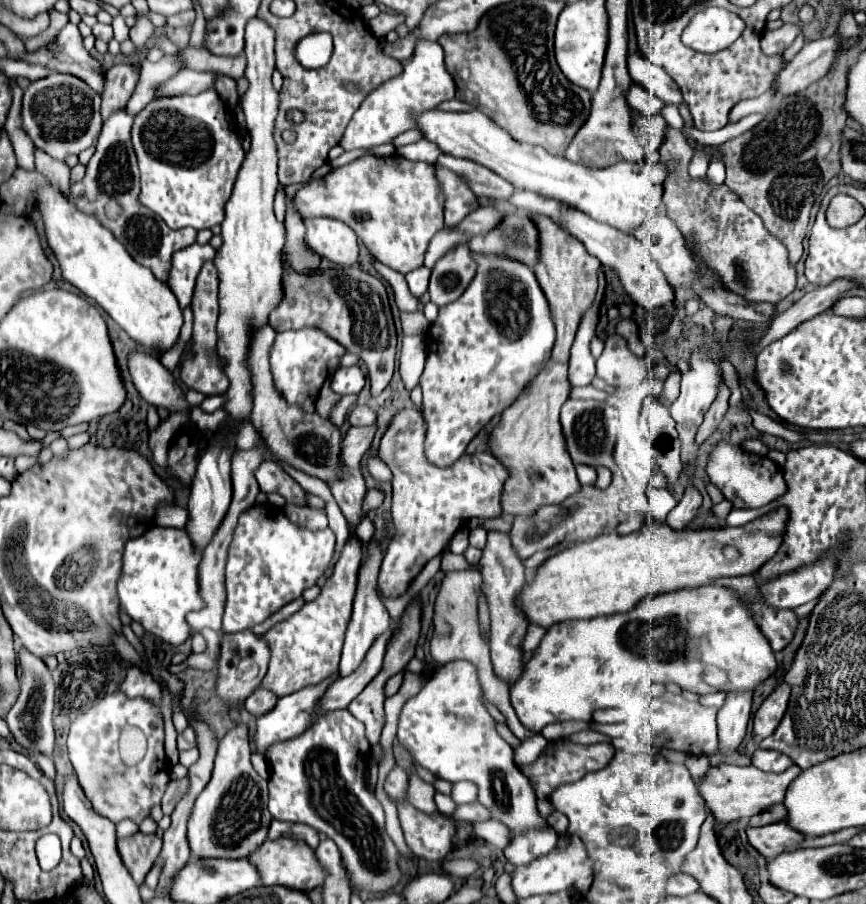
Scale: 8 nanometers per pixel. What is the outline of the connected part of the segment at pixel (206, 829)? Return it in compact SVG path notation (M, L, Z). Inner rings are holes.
M240 724L218 744L212 778L194 802L188 820L190 854L192 858L246 858L266 840L270 822L268 784L250 764L248 728Z

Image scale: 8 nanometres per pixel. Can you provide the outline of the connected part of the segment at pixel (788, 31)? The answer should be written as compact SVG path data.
M784 24L778 30L766 30L762 34L762 52L766 56L782 54L788 46L792 46L792 42L796 40L796 36L800 32L802 32L802 28L798 24Z

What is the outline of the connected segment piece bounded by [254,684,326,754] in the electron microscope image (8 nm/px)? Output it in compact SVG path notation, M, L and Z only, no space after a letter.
M326 684L282 696L270 712L258 716L254 734L256 752L264 754L270 746L296 738L296 734L306 728L306 720L310 720L310 708L314 708L314 700L322 696L322 688L326 688Z

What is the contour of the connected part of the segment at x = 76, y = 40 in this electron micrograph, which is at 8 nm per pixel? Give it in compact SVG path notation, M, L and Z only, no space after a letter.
M66 24L48 44L48 48L40 48L32 54L24 52L20 60L40 64L50 72L72 74L84 80L94 92L104 92L104 68L90 52L86 52L82 44L82 34L74 24Z

